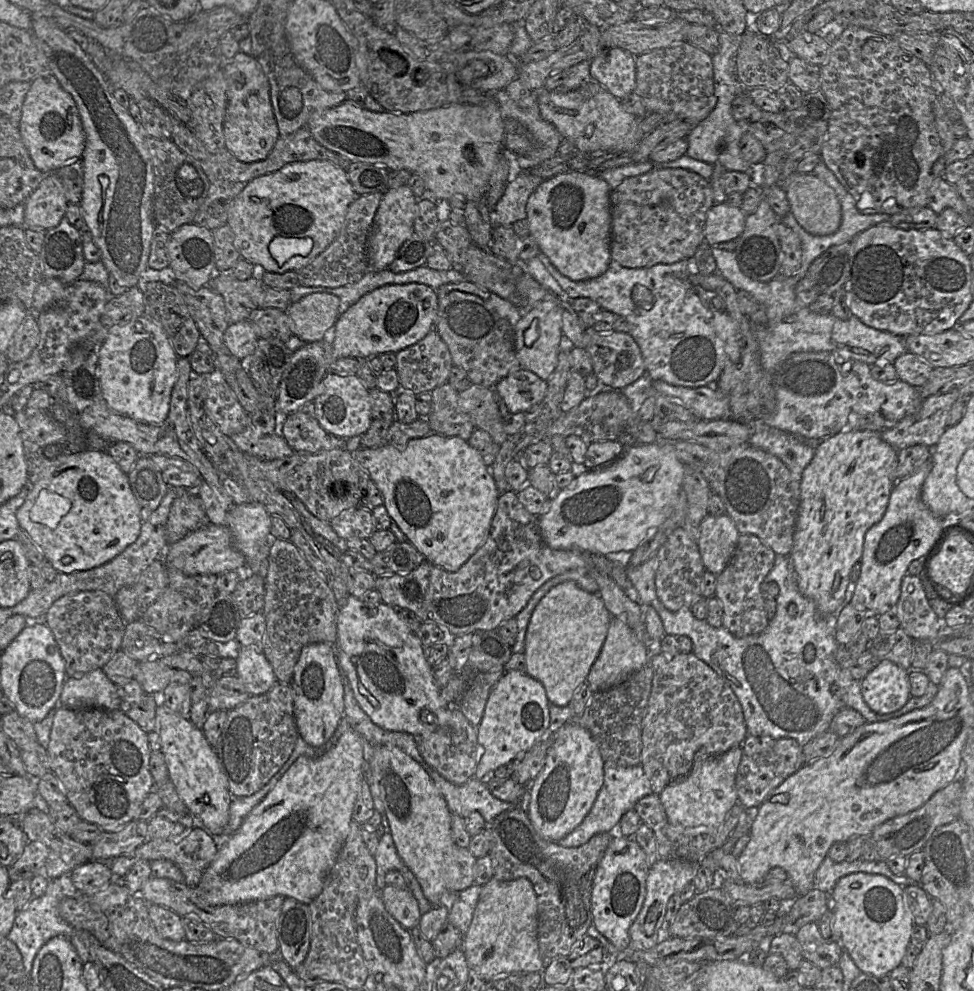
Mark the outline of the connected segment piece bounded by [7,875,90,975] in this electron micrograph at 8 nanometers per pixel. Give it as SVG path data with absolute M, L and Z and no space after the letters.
M69 875L48 879L45 893L40 897L33 897L22 910L17 912L7 938L18 948L28 975L31 973L33 961L40 948L47 941L56 936L63 936L71 941L83 964L90 960L86 946L77 935L77 931L79 930L65 922L59 914L59 906L64 897L79 895L82 894L75 891Z

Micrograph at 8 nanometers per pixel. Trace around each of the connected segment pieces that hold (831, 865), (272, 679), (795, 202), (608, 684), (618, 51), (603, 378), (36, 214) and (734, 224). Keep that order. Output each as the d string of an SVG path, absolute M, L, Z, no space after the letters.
M826 856L816 871L814 887L823 892L830 893L840 878L857 872L883 875L902 887L911 884L910 879L904 874L893 874L888 868L886 861L881 859L866 861L860 858L855 861L835 862L829 856Z
M241 646L236 658L236 676L247 692L254 696L268 692L277 681L273 668L263 651L256 649L255 646Z
M792 173L781 185L789 202L790 212L799 225L813 235L830 235L841 224L841 204L835 191L812 173Z
M612 617L602 649L593 663L586 681L593 692L604 691L625 681L634 672L645 666L651 650L634 631L618 617Z
M623 48L604 49L591 60L593 81L606 88L613 96L623 99L636 88L636 57Z
M586 328L583 337L583 349L586 350L592 360L593 373L597 376L601 388L621 390L646 376L641 350L629 333L615 330L598 333L592 328Z
M49 174L24 202L24 226L47 231L59 225L69 202L60 178Z
M714 203L707 211L704 229L705 242L713 247L737 239L743 232L746 214L740 207Z

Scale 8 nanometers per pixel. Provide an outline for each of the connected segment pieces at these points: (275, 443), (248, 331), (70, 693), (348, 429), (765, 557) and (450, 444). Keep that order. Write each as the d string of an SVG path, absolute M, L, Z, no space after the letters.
M253 425L230 437L241 451L265 460L285 458L294 452L280 433L263 434Z
M249 320L230 323L224 332L224 344L239 360L249 358L256 347L258 336Z
M102 669L75 673L67 677L59 704L68 709L97 708L107 711L120 709L121 699Z
M328 373L323 379L323 392L314 399L315 418L329 434L348 439L362 436L369 429L372 418L370 391L358 375Z
M739 534L736 550L726 568L717 575L715 596L723 605L723 625L737 638L759 634L768 626L761 585L772 570L776 554L757 536Z
M431 433L426 437L409 440L404 445L383 445L375 448L360 447L350 452L369 473L380 490L390 517L426 561L456 572L486 541L499 492L481 455L467 441L456 436Z

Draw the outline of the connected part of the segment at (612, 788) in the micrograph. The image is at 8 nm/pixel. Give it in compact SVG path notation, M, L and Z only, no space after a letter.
M612 761L604 762L604 780L598 795L583 821L557 843L564 847L578 847L592 836L603 832L615 832L622 815L644 796L652 793L651 784L640 765L620 766Z

